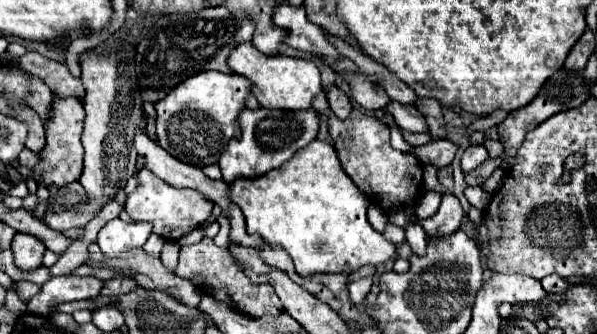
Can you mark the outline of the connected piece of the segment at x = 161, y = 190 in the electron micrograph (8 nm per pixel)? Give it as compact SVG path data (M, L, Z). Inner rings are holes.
M141 169L139 171L139 185L133 193L127 195L127 205L125 211L129 213L131 219L135 221L147 221L153 225L153 233L161 235L165 241L177 241L179 237L187 235L189 231L201 227L205 219L211 215L213 203L207 203L203 195L197 191L187 191L187 189L175 189L157 175L151 175L151 171Z

